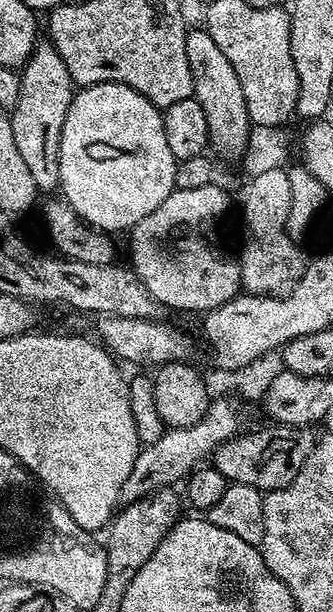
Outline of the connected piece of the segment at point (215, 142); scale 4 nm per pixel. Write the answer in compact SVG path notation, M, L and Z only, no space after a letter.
M205 28L188 29L185 52L189 56L189 68L193 72L193 97L201 104L201 108L205 108L205 120L209 120L210 153L216 159L224 158L227 162L238 163L247 151L253 127L245 104L245 92L241 92L241 80L237 80L233 64L229 64L228 58L222 54L221 48L217 48L213 36L209 36Z

